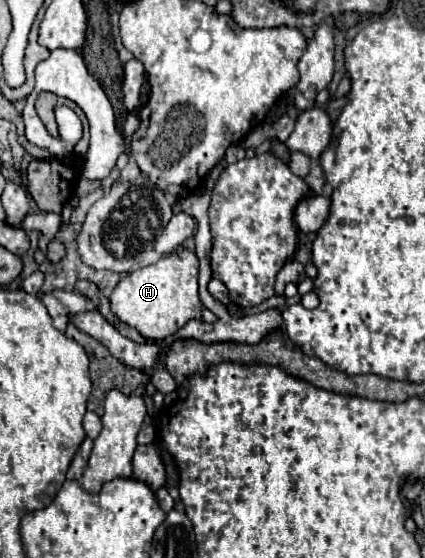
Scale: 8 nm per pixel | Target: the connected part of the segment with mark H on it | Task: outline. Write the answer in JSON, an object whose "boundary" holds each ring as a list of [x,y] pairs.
{"boundary":[[[180,246],[158,262],[130,272],[112,290],[110,306],[120,322],[136,328],[148,340],[164,340],[184,328],[190,320],[200,320],[204,306],[198,298],[196,254]]]}

